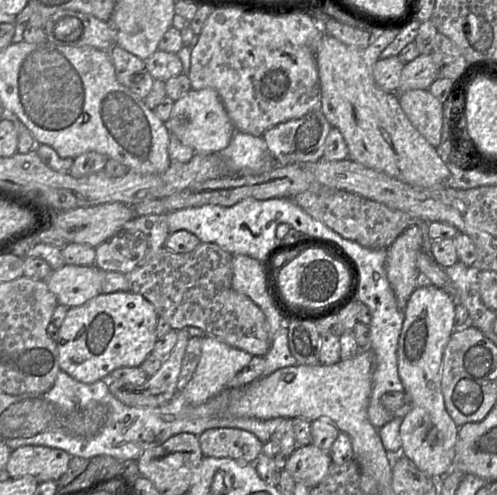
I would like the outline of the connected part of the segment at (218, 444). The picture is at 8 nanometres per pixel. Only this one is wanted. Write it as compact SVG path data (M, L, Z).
M211 428L198 438L204 457L230 458L254 464L262 453L263 443L253 433L238 428Z

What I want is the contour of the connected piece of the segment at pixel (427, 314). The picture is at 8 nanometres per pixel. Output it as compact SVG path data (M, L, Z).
M434 285L417 287L410 295L404 309L404 320L398 340L398 374L406 396L412 404L411 411L403 417L399 429L401 453L432 479L441 479L454 467L455 444L459 427L446 410L441 388L444 349L455 330L455 299L446 290Z

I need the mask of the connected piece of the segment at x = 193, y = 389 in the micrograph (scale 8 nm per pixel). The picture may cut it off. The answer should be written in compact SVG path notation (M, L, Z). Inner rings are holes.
M204 335L202 337L201 356L191 380L179 390L175 397L165 406L159 407L162 415L178 415L185 407L200 406L222 391L228 389L230 381L251 361L253 356L243 350Z

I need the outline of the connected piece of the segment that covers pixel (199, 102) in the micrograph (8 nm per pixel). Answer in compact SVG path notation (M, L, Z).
M212 88L191 89L174 102L165 125L171 135L191 147L195 153L218 153L226 148L236 132L218 93Z

